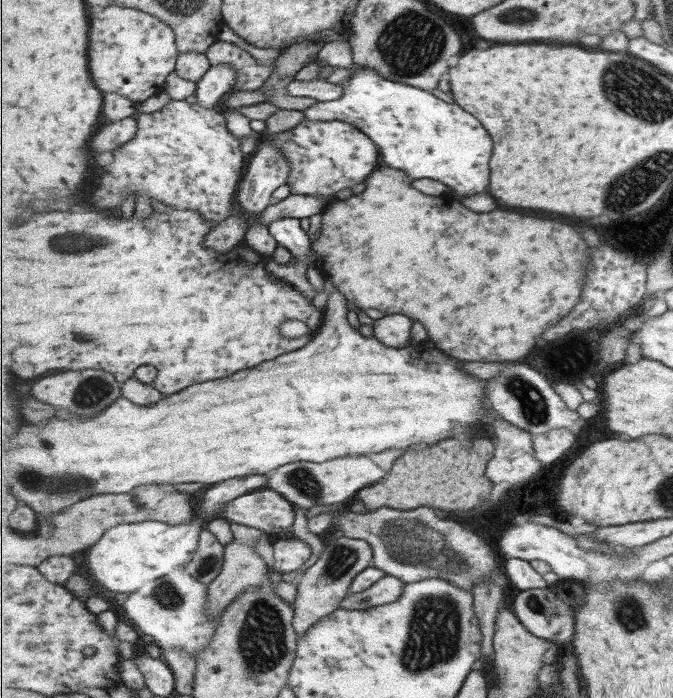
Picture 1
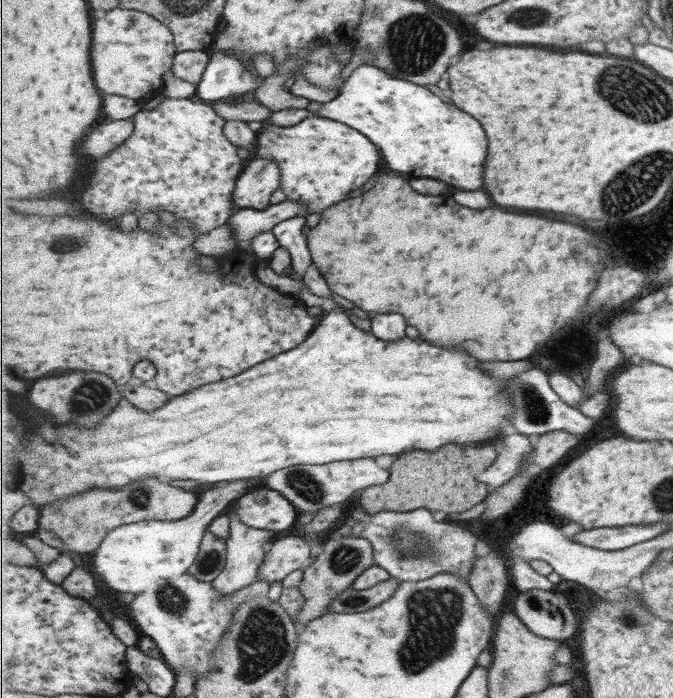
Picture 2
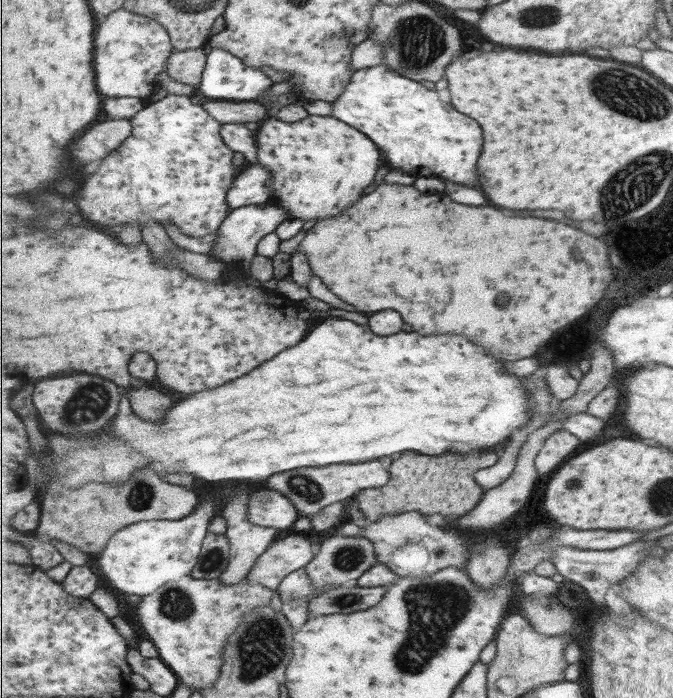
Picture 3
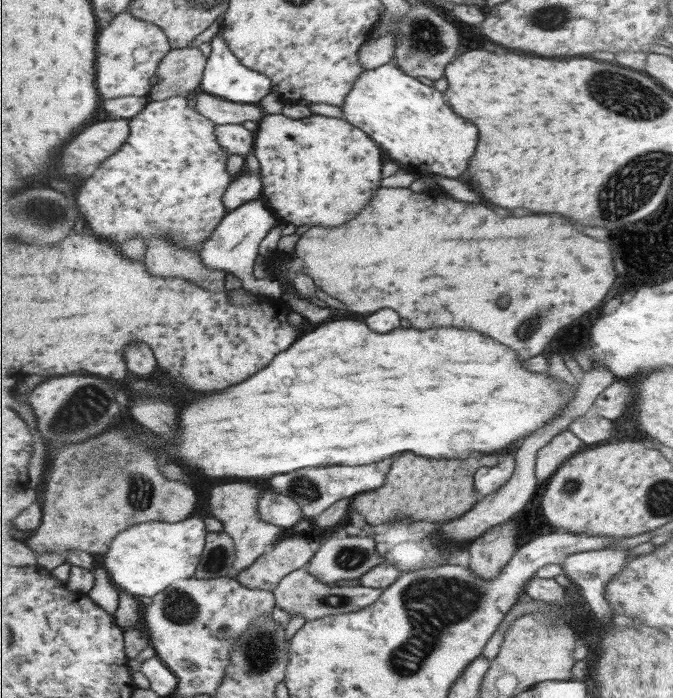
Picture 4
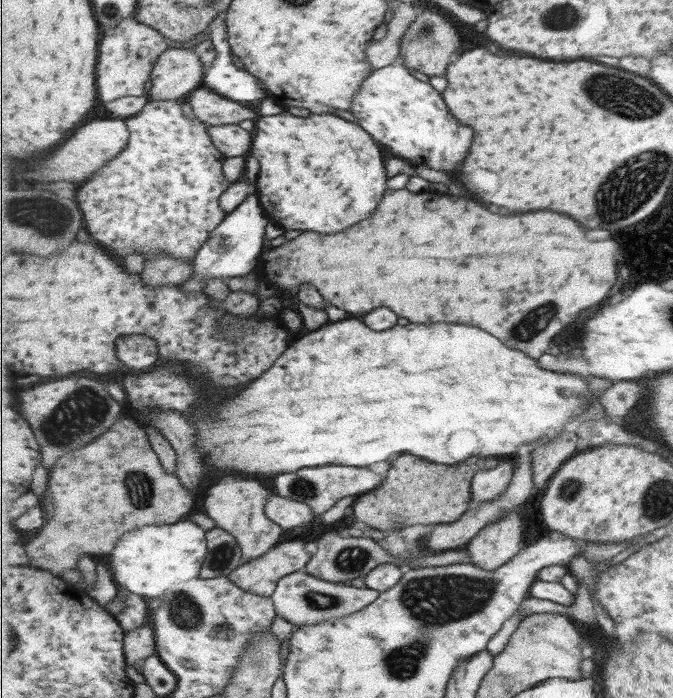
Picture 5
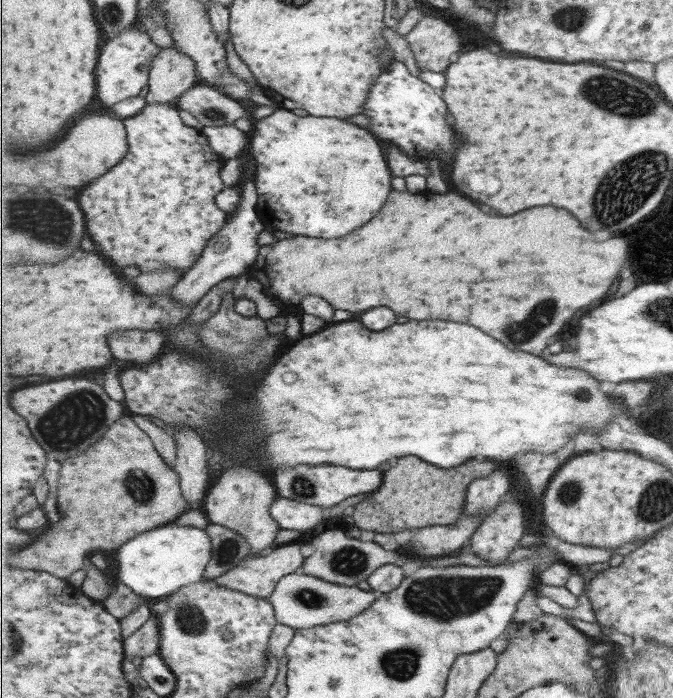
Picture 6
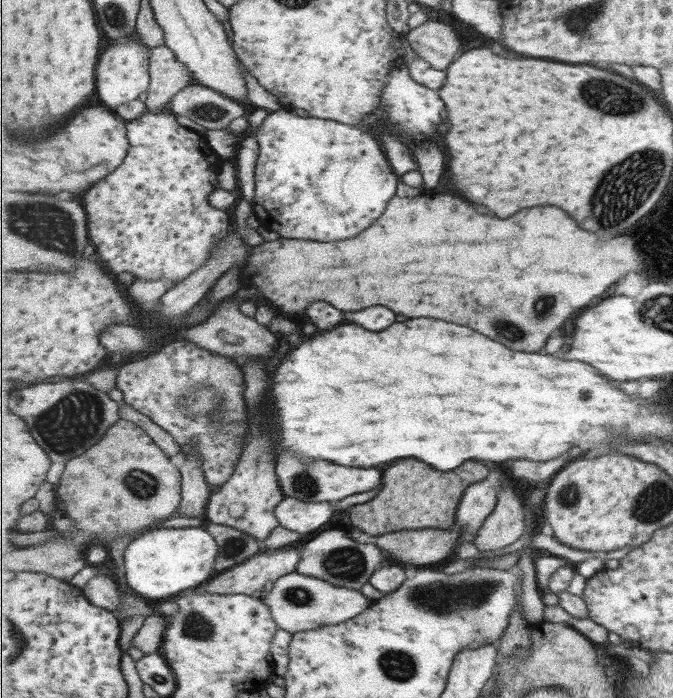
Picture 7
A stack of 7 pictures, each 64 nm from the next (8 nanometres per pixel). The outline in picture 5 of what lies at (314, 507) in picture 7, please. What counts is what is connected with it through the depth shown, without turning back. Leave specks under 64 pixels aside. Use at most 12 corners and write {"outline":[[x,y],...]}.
{"outline":[[269,495],[265,514],[285,530],[317,516],[308,504]]}

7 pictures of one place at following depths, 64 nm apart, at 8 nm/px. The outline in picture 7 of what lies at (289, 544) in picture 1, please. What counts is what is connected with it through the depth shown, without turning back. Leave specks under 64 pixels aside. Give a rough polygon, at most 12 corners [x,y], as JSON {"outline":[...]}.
{"outline":[[264,551],[214,576],[200,590],[263,600],[297,571],[302,552]]}

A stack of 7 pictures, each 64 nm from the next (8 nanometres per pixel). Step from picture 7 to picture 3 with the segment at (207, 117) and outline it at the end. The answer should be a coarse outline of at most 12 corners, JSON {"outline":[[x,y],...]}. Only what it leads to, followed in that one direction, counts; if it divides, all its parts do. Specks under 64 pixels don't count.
{"outline":[[203,97],[222,124],[264,121],[272,114],[259,101]]}

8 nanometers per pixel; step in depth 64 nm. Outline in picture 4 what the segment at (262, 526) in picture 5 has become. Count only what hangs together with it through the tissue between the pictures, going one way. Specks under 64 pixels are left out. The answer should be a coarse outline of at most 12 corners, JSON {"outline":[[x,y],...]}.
{"outline":[[225,480],[210,491],[208,514],[235,542],[235,574],[282,539],[261,520],[257,486]]}

